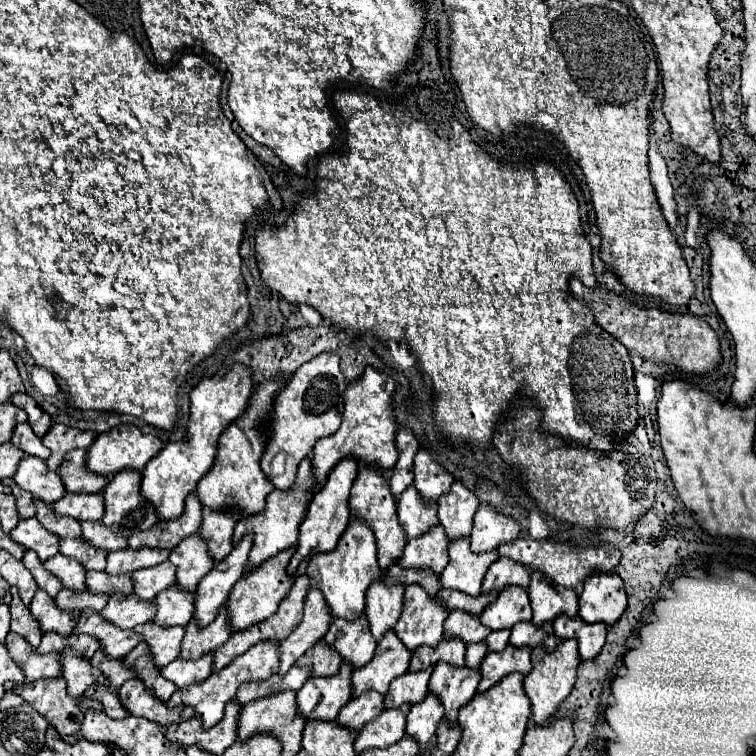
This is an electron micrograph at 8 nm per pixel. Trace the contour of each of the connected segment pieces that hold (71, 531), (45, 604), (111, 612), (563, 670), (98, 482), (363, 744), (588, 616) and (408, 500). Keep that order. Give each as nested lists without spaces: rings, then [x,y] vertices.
[[[38,498],[34,500],[34,504],[36,504],[36,510],[38,510],[38,512],[36,512],[36,518],[40,520],[40,524],[42,524],[46,530],[54,532],[54,534],[60,536],[60,538],[64,538],[64,536],[82,536],[80,522],[78,522],[76,518],[56,514],[50,504],[46,504],[46,502],[38,500]]]
[[[42,588],[36,590],[32,604],[30,604],[30,612],[32,612],[32,616],[36,616],[36,620],[40,620],[42,632],[54,630],[54,632],[60,632],[62,636],[72,634],[72,630],[80,618],[80,612],[76,612],[76,610],[56,608],[54,598],[50,598]]]
[[[112,594],[108,604],[102,608],[102,616],[114,622],[118,628],[132,630],[156,616],[156,604],[154,600],[138,600],[134,594]]]
[[[562,640],[554,652],[546,652],[542,646],[536,646],[532,650],[532,672],[524,678],[524,690],[532,704],[532,720],[536,724],[548,722],[548,718],[558,710],[560,702],[570,694],[574,680],[576,680],[576,668],[580,664],[578,654],[578,642],[576,640]]]
[[[72,450],[66,456],[64,464],[60,466],[58,474],[62,476],[66,492],[76,492],[76,494],[102,492],[104,486],[110,482],[108,476],[98,476],[94,472],[88,472],[86,450]]]
[[[402,704],[400,708],[386,708],[376,720],[368,722],[356,736],[356,754],[368,748],[388,748],[396,744],[406,734],[408,710],[408,704]]]
[[[594,572],[584,580],[578,616],[586,622],[614,624],[626,610],[626,590],[616,572]]]
[[[416,486],[406,488],[404,494],[398,498],[398,516],[408,538],[416,538],[428,532],[428,528],[436,526],[438,524],[436,510],[438,510],[438,504],[436,502],[426,504],[420,492],[416,492]]]

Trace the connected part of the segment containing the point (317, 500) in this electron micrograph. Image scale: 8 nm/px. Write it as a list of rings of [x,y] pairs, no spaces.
[[[354,458],[342,460],[330,474],[328,480],[324,482],[324,486],[314,494],[308,510],[306,510],[306,518],[300,526],[300,538],[298,538],[298,548],[296,554],[290,560],[290,574],[298,568],[298,564],[308,558],[314,556],[316,552],[330,552],[336,542],[338,536],[342,536],[342,532],[346,530],[348,522],[350,522],[350,506],[348,506],[348,496],[350,496],[350,488],[352,482],[356,480],[356,472],[358,472],[358,462]]]

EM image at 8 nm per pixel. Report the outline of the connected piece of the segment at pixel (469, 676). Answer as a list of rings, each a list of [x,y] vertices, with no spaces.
[[[438,662],[432,678],[430,692],[434,692],[446,710],[446,718],[450,724],[456,722],[458,710],[472,700],[476,694],[476,686],[480,682],[480,670],[468,666],[454,666],[448,662]]]

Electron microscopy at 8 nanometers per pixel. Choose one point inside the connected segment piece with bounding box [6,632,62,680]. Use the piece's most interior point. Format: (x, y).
(35, 665)

